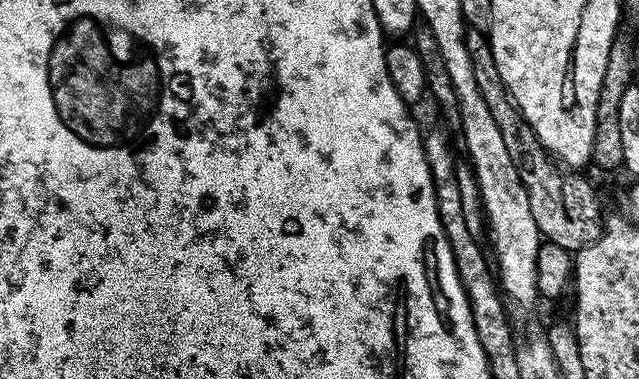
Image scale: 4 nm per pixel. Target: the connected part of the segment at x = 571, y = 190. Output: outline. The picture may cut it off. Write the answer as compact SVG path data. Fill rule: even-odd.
M468 27L465 46L469 49L469 58L473 58L473 74L477 78L481 98L485 98L485 106L489 106L493 113L493 119L501 130L501 139L509 149L509 158L513 158L521 174L521 182L529 194L529 206L533 210L540 237L546 243L561 246L572 254L597 242L605 227L605 212L599 209L599 196L594 186L583 174L563 176L564 169L541 146L537 134L533 134L527 120L508 96L507 87L501 82L501 70L497 70L488 37L482 31Z

